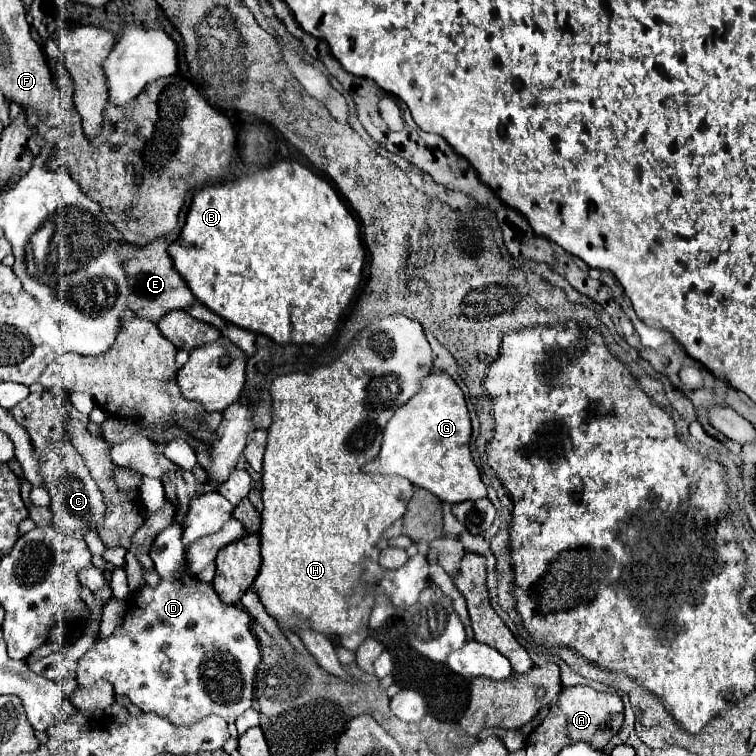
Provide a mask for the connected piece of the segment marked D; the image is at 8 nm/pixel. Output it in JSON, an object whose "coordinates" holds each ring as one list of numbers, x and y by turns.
{"coordinates":[[183,561,175,573,161,579,157,587,145,587,141,589,141,595,131,595,127,599,123,623,111,637,97,639,79,659,77,683,87,687,87,683,105,679,115,687,117,695,127,695,141,711,151,711,175,725,193,723,207,715,219,715,227,723,233,723,253,705,253,685,259,659,261,651,251,633,251,617,247,611,221,603,213,585,199,581]]}

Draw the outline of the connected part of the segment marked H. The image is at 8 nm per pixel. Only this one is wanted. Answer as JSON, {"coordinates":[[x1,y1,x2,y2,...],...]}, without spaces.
{"coordinates":[[389,315,389,317,377,317,373,319,363,331,359,331,353,341,349,343,349,347,341,353,339,359,335,359,331,365,327,367,314,367,307,371,293,372,289,375,281,375,275,379,275,383,271,385,269,393,271,393,271,411,273,411,273,423,267,429,267,449,265,449,265,457,263,457,263,521,261,521,261,571,255,579,255,587,259,589,261,601,267,609,267,613,271,617,275,617,277,621,281,621,287,629,293,629,297,625,297,621,307,621,311,623,311,627,323,635,347,635,353,633,361,627,367,625,369,621,369,613,371,607,375,603,375,595,385,593,391,603,395,607,407,607,413,605,421,593,421,589,425,587,425,583,429,581,427,577,427,563,425,567,401,567,397,571,381,571,377,557,379,557,379,547,377,541,381,537,381,533,399,517,403,517,405,513,405,505,413,495,413,485,405,479,405,477,397,477,397,475,373,475,373,473,365,473,361,469,361,465,365,465,369,459,375,457,375,453,381,451,381,441,383,441,383,429,387,425,387,421,393,417,395,409,405,405,419,389,421,389,421,379,425,379,431,373,433,367,433,355,431,355,431,345,425,337,425,331,421,327,421,323,407,319,405,315]]}

